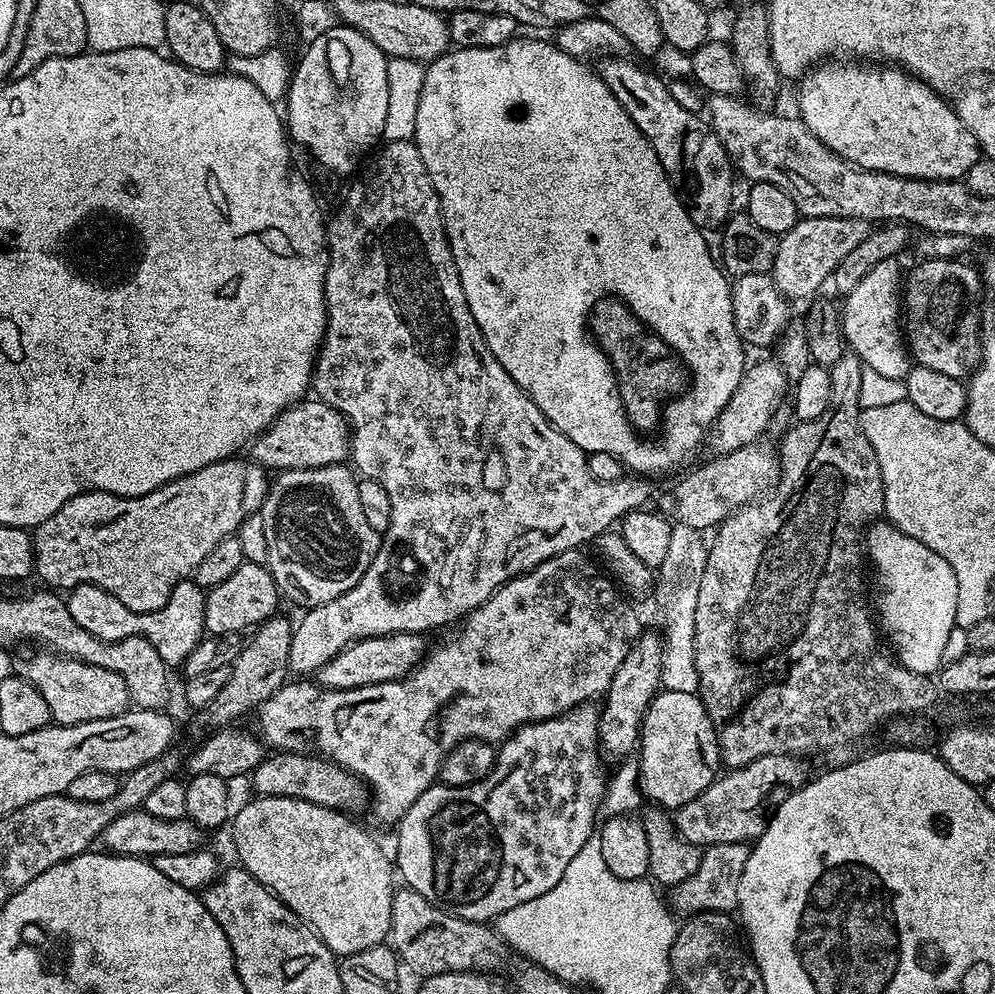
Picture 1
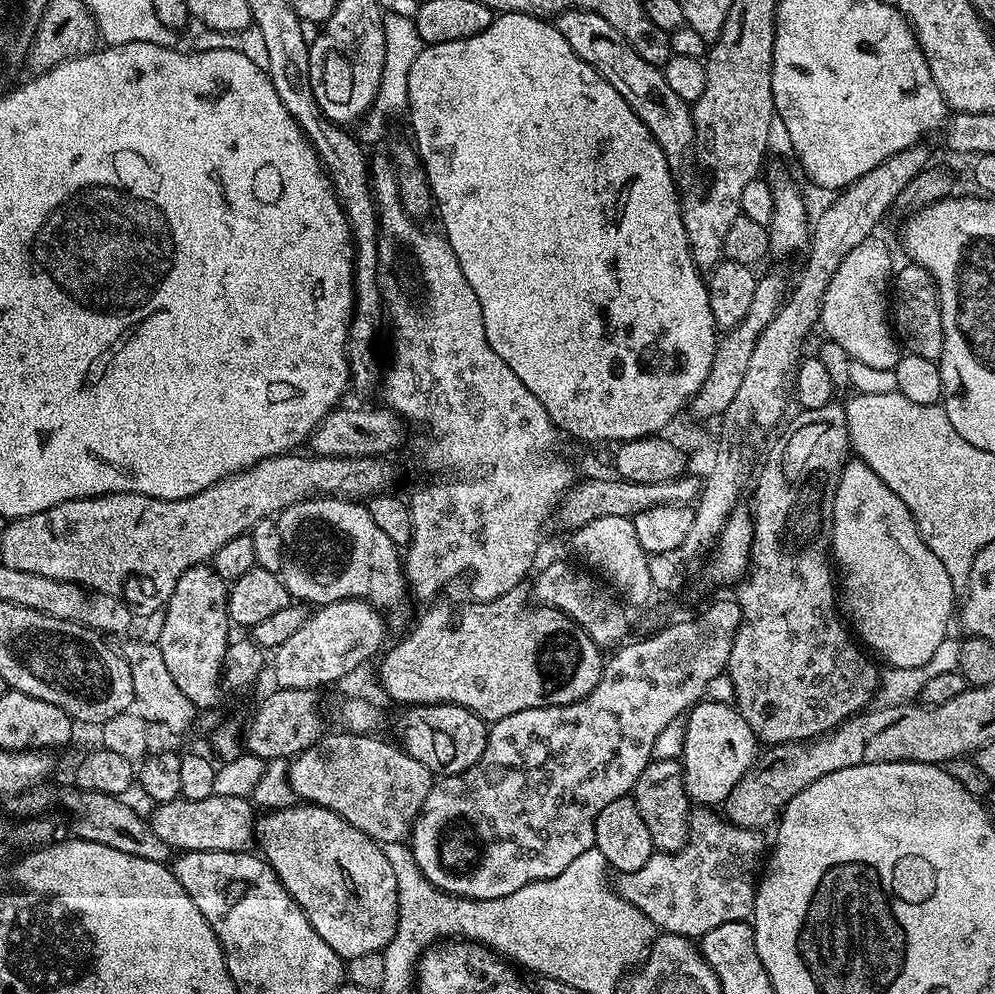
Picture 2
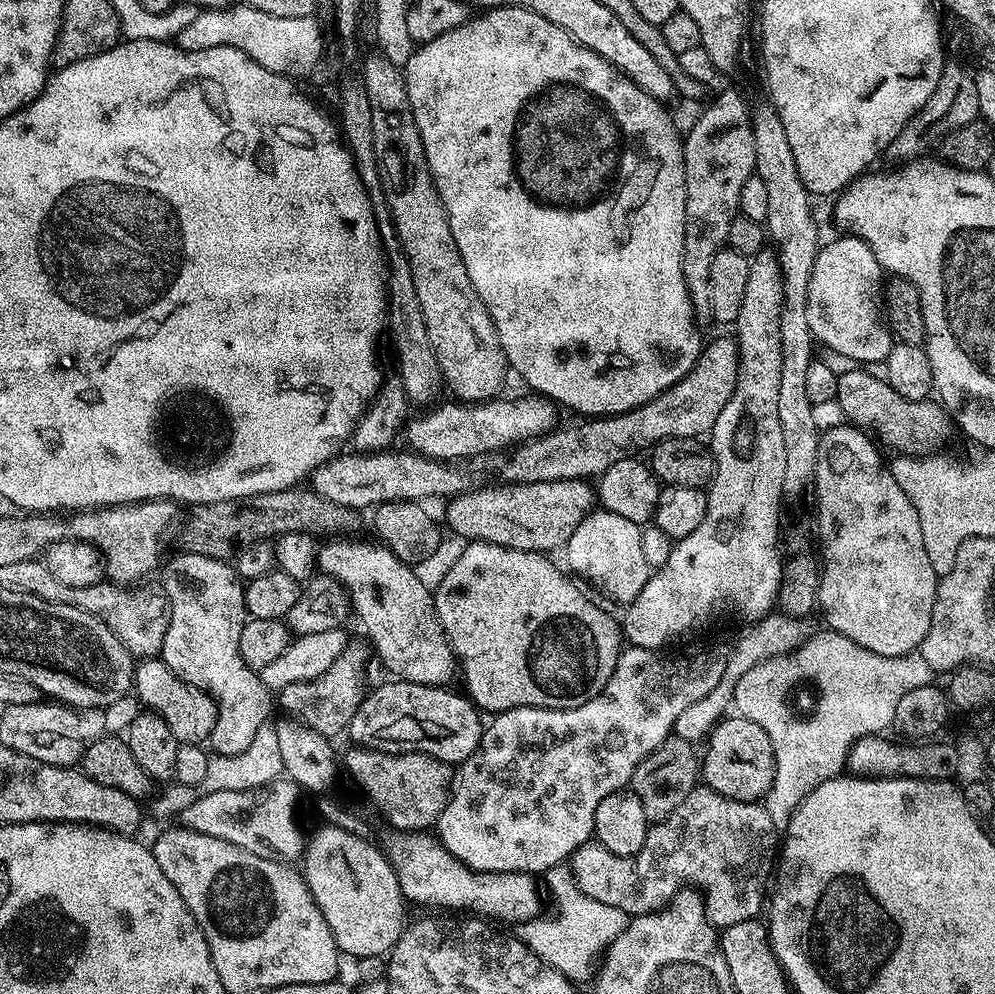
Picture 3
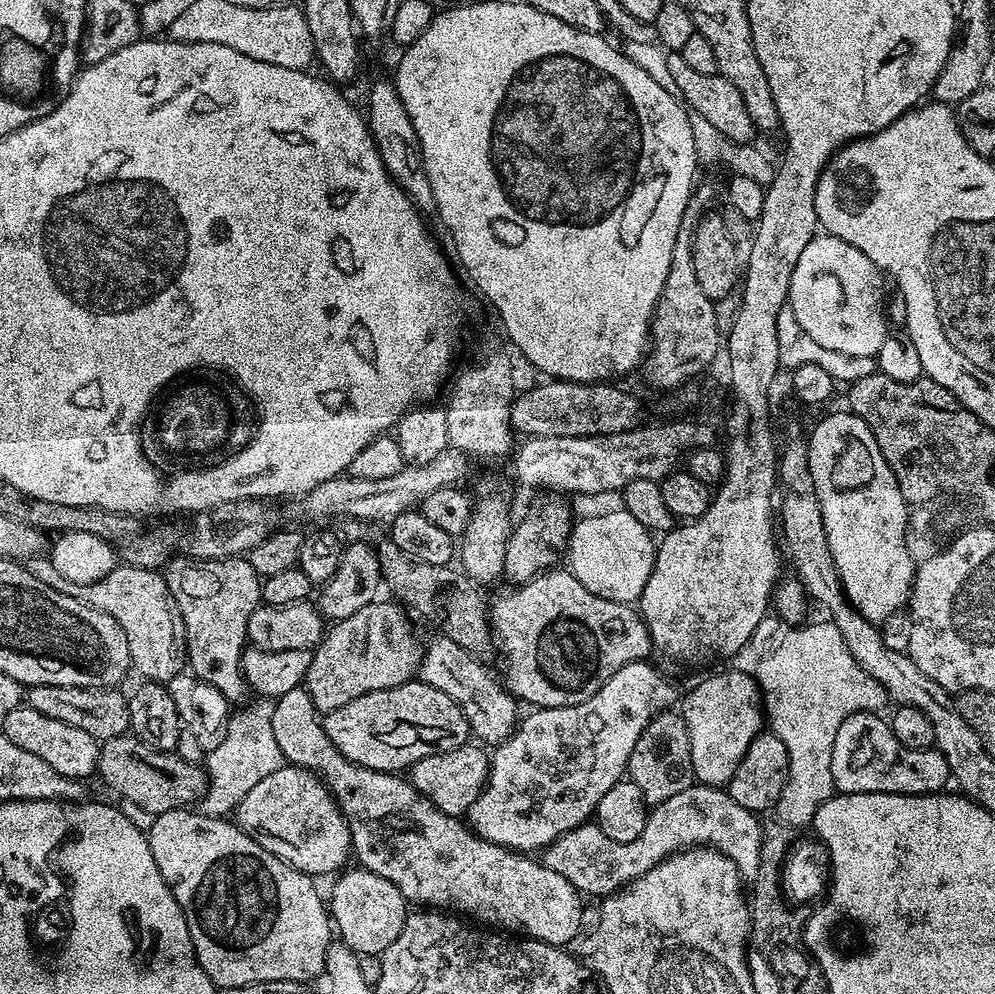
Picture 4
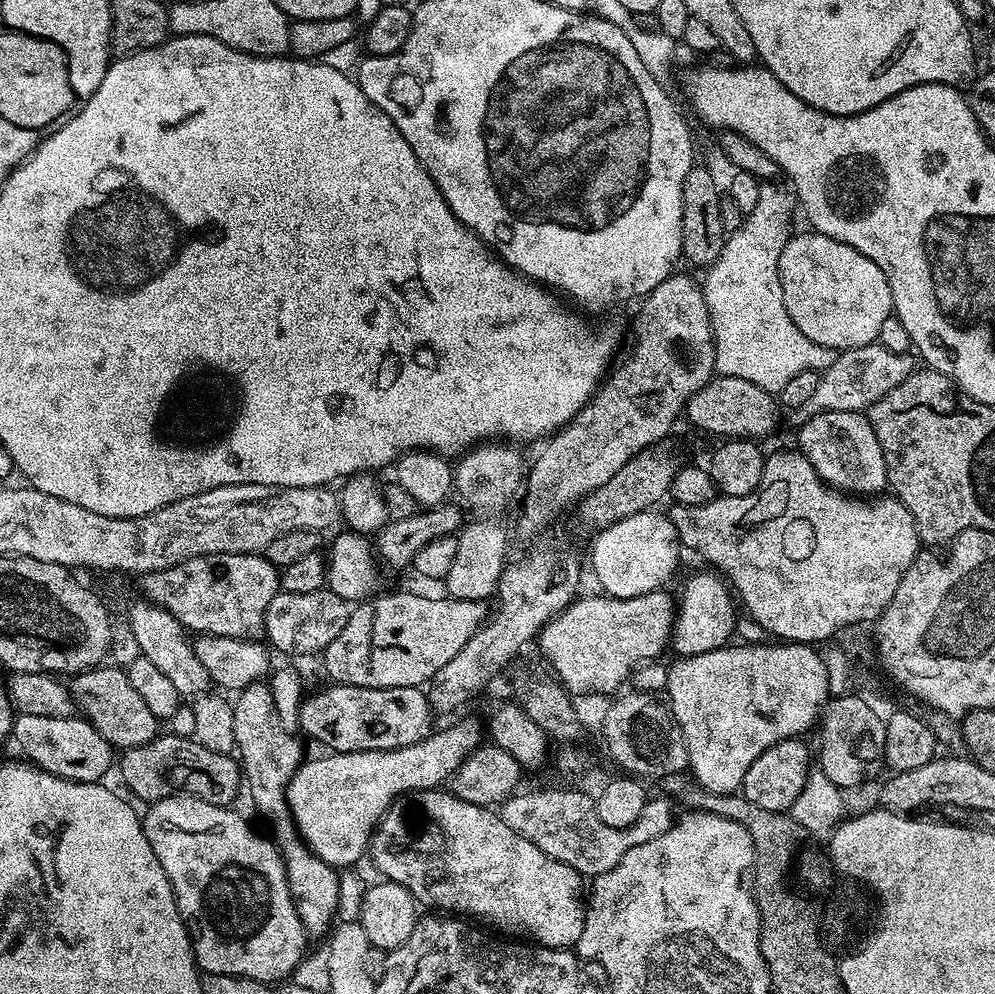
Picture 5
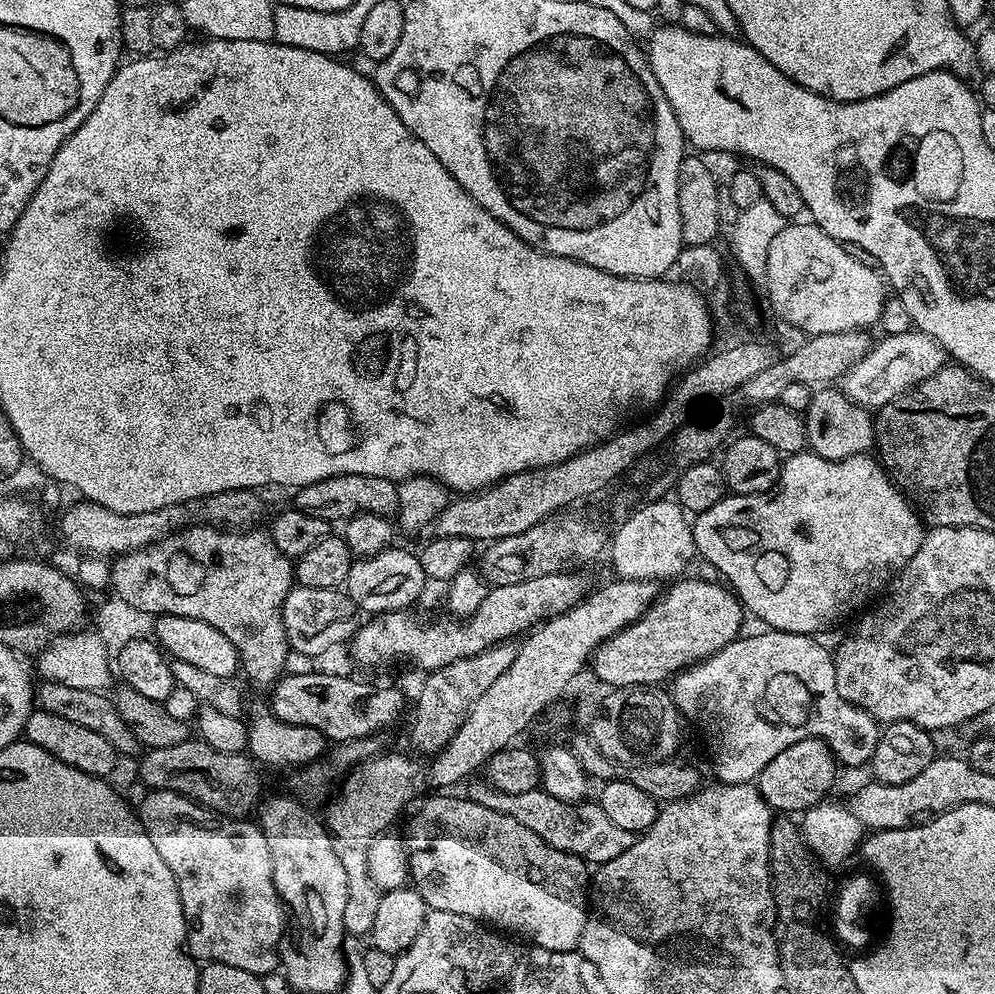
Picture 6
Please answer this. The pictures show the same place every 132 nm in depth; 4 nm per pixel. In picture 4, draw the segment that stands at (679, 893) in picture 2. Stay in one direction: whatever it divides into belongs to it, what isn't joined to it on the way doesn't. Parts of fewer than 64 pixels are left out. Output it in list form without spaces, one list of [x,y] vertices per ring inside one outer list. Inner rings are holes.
[[[693,783],[691,788],[682,790],[682,794],[674,794],[674,798],[666,798],[666,802],[655,805],[649,811],[646,826],[642,826],[642,834],[634,838],[634,842],[614,842],[602,834],[602,830],[594,822],[585,822],[578,827],[564,832],[555,842],[543,849],[542,862],[554,874],[562,874],[570,886],[574,886],[577,892],[585,897],[597,896],[603,898],[613,895],[646,874],[656,865],[667,860],[668,857],[676,855],[685,850],[696,850],[703,846],[705,849],[718,852],[730,860],[737,872],[745,881],[751,882],[756,879],[760,855],[762,854],[762,842],[764,841],[764,830],[757,813],[746,810],[730,798],[730,794],[724,788],[711,788],[708,784]]]

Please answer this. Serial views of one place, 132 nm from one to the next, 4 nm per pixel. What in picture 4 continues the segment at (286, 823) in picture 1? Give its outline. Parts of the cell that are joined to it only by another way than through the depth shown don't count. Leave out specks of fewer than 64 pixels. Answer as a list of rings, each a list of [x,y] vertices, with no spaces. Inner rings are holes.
[[[363,866],[355,867],[349,867],[335,877],[332,900],[330,896],[330,916],[339,939],[340,936],[344,939],[346,947],[353,948],[360,956],[380,956],[392,945],[394,938],[398,938],[410,908],[398,886]]]

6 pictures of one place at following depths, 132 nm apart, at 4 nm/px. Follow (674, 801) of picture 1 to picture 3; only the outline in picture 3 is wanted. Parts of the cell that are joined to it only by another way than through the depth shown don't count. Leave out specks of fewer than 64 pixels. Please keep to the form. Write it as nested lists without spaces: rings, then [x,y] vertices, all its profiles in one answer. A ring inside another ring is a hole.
[[[739,714],[732,715],[720,720],[707,737],[708,753],[702,756],[703,783],[726,798],[742,802],[763,801],[776,773],[774,746],[770,746],[770,737],[758,722]]]

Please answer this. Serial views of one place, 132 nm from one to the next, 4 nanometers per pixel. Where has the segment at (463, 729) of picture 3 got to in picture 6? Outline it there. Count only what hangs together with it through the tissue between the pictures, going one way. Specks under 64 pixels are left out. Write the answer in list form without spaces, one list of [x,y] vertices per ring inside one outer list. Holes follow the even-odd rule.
[[[315,670],[310,674],[281,675],[271,685],[271,715],[284,724],[310,728],[321,732],[329,741],[362,740],[375,737],[376,732],[388,728],[404,708],[404,696],[396,688],[379,688],[376,684],[363,684],[348,676],[335,676],[332,672]]]

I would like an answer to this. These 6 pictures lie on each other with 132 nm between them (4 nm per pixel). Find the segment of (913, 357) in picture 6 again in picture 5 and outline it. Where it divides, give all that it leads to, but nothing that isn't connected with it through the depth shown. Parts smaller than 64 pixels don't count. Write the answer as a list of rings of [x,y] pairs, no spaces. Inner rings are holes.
[[[879,342],[843,349],[834,363],[820,373],[818,387],[813,396],[802,406],[791,409],[787,413],[793,429],[798,430],[807,420],[820,412],[858,412],[863,413],[874,402],[898,386],[905,378],[912,375],[911,355],[886,350]]]

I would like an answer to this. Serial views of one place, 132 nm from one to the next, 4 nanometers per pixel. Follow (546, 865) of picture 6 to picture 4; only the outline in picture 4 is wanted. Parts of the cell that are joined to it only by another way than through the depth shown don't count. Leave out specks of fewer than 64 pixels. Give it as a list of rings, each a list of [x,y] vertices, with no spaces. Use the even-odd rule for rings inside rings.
[[[301,686],[289,690],[288,693],[275,697],[274,701],[272,724],[277,750],[289,765],[306,768],[323,779],[336,799],[336,805],[344,813],[348,833],[352,836],[351,851],[360,859],[357,861],[368,871],[398,886],[405,901],[413,905],[416,903],[416,906],[427,906],[432,910],[451,910],[456,914],[469,912],[473,921],[485,920],[488,923],[485,925],[557,946],[568,946],[576,935],[581,935],[580,919],[584,916],[584,908],[580,905],[582,896],[574,886],[570,886],[570,882],[566,882],[566,878],[562,878],[562,874],[554,874],[554,870],[531,855],[513,852],[510,848],[483,840],[461,817],[438,810],[438,806],[431,804],[427,796],[412,785],[411,779],[404,777],[403,780],[403,775],[394,772],[361,768],[354,761],[347,760],[324,733],[321,717],[307,688]]]

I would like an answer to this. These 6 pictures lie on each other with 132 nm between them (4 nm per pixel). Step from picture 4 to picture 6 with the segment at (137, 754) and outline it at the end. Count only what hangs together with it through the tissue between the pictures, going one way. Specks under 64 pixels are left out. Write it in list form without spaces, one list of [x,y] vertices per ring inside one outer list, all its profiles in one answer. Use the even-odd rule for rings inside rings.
[[[199,738],[183,740],[178,742],[178,746],[145,751],[140,762],[140,776],[144,779],[145,789],[180,792],[218,816],[247,817],[247,812],[252,807],[253,811],[262,800],[261,769],[247,755],[239,752],[222,754],[222,750],[214,750],[214,746]]]

